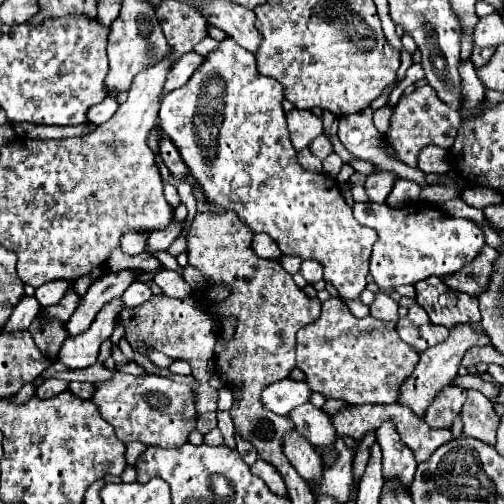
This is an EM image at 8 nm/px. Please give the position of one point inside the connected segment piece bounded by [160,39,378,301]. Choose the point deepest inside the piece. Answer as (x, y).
(228, 123)

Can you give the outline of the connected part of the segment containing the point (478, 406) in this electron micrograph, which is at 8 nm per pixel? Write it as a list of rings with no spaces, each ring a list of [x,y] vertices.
[[[470,389],[470,397],[462,407],[464,435],[480,439],[484,443],[496,443],[496,431],[500,417],[494,413],[494,403],[480,391]]]

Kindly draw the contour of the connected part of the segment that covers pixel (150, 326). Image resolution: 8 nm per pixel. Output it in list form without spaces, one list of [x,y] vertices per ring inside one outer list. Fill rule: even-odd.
[[[152,295],[146,303],[142,303],[142,307],[122,309],[120,319],[126,329],[124,337],[134,349],[144,353],[148,347],[152,347],[156,351],[162,351],[170,359],[188,361],[192,367],[192,377],[198,383],[206,383],[212,379],[216,327],[192,297],[172,299],[166,295]]]

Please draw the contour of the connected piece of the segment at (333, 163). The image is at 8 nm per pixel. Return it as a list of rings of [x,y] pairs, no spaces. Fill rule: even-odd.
[[[332,153],[330,157],[326,157],[322,163],[324,163],[324,173],[326,173],[326,175],[330,175],[330,177],[334,177],[334,179],[338,177],[340,167],[344,165],[344,163],[342,163],[342,159],[340,159],[336,153]]]

